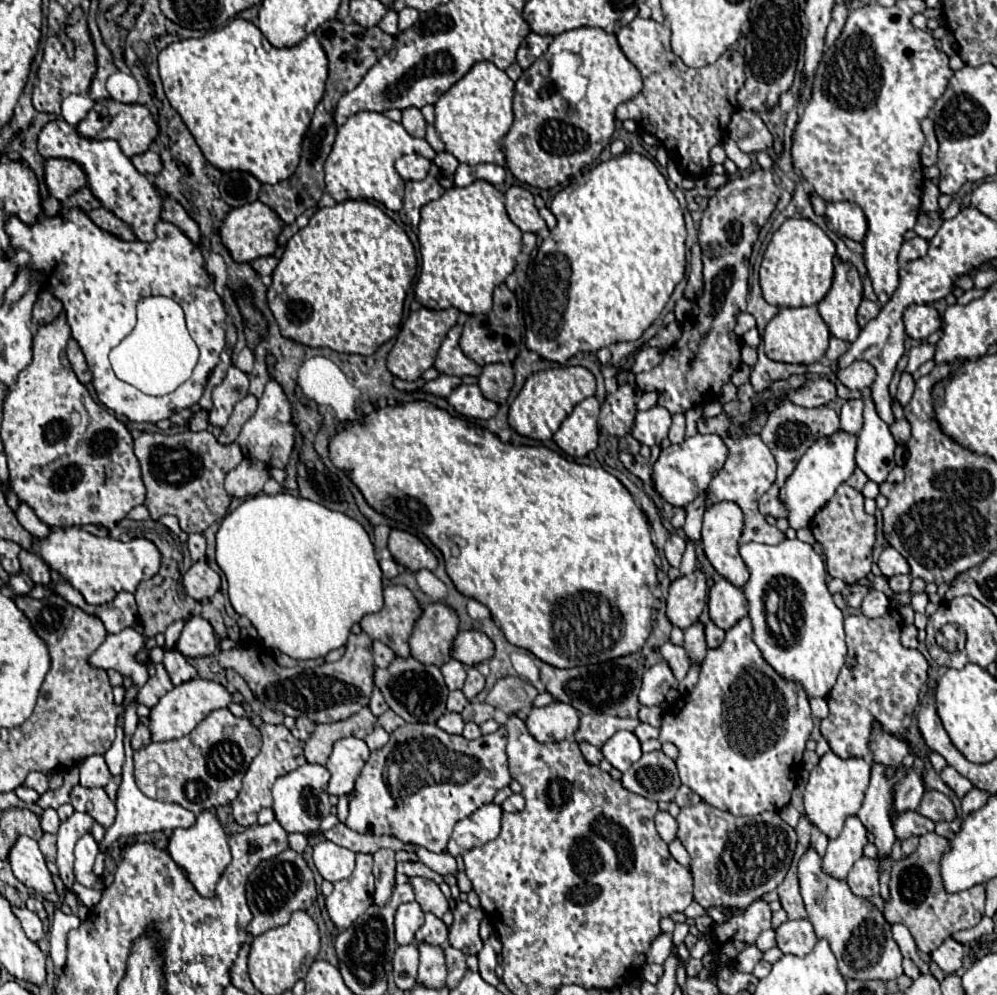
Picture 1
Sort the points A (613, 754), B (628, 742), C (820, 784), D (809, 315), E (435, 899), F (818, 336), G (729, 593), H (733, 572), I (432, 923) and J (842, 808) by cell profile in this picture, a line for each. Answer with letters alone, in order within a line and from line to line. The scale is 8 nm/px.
A B
C J
D F
E
G
H
I

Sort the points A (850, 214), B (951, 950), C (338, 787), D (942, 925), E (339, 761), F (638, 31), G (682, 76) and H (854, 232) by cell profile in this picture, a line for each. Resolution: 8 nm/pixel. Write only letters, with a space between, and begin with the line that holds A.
A H
B
C E
D
F G

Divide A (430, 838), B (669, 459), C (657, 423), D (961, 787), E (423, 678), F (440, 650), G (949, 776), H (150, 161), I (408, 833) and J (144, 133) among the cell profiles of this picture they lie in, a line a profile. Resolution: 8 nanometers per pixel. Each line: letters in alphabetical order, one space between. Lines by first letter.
A I
B
C
D G
E
F
H
J

